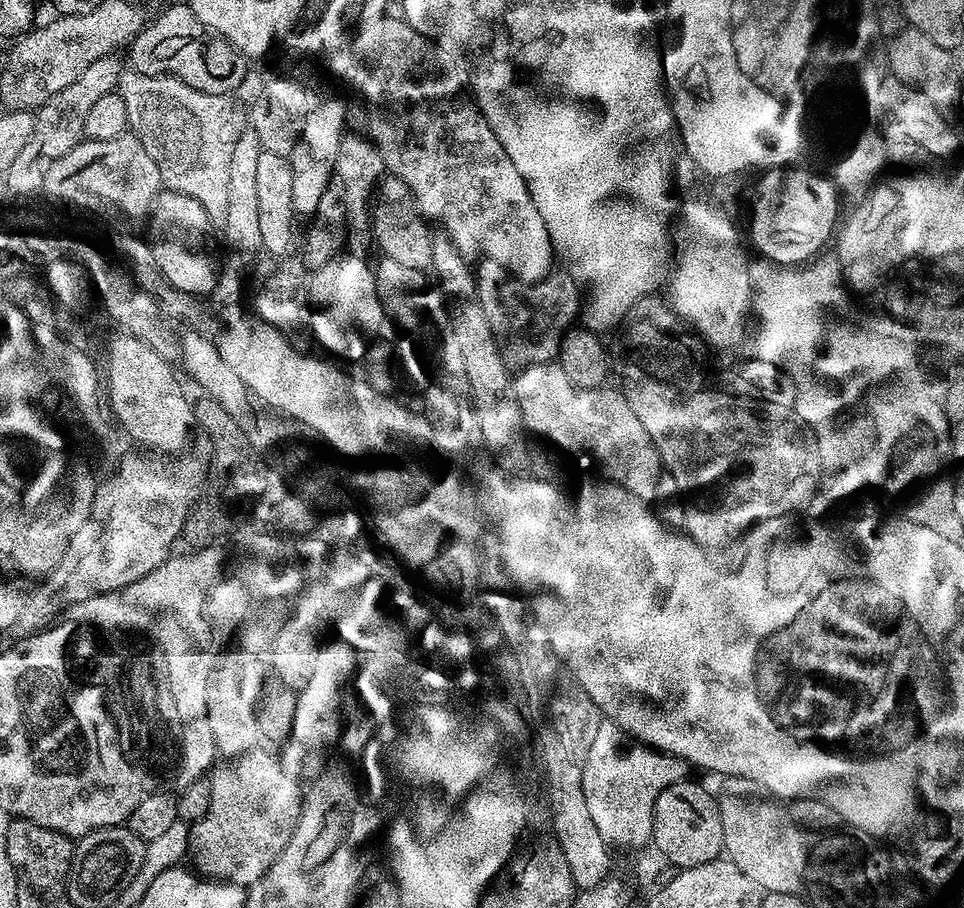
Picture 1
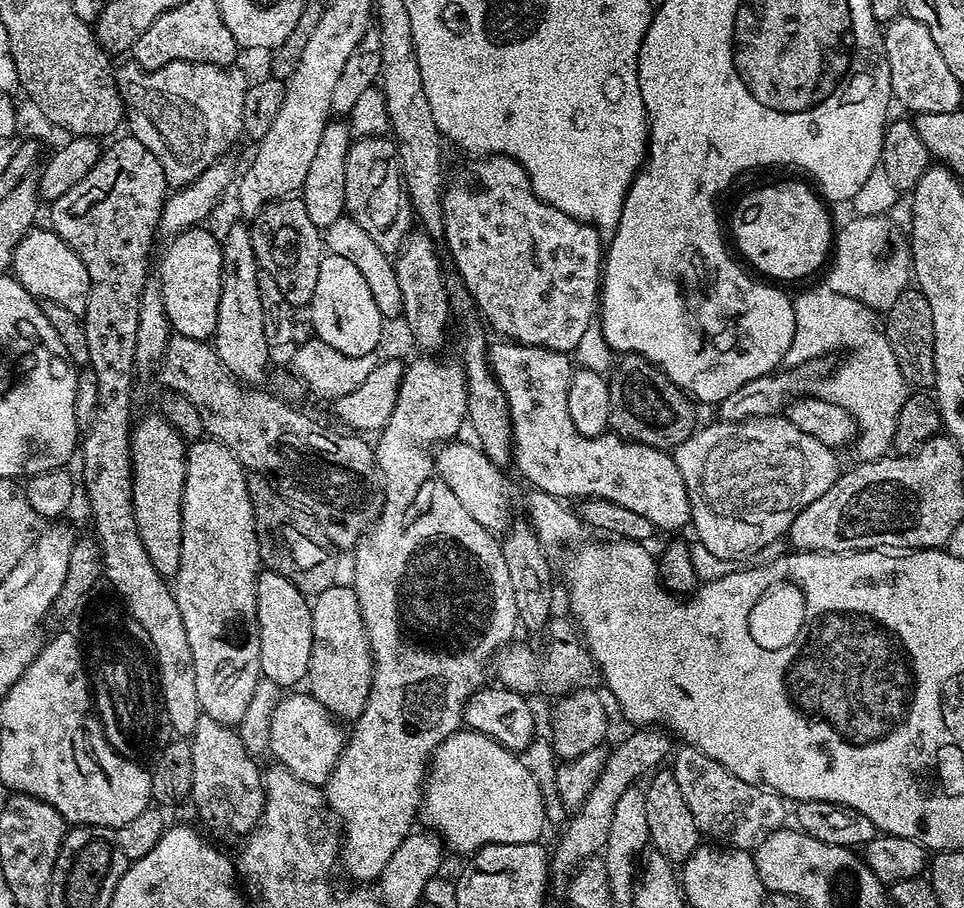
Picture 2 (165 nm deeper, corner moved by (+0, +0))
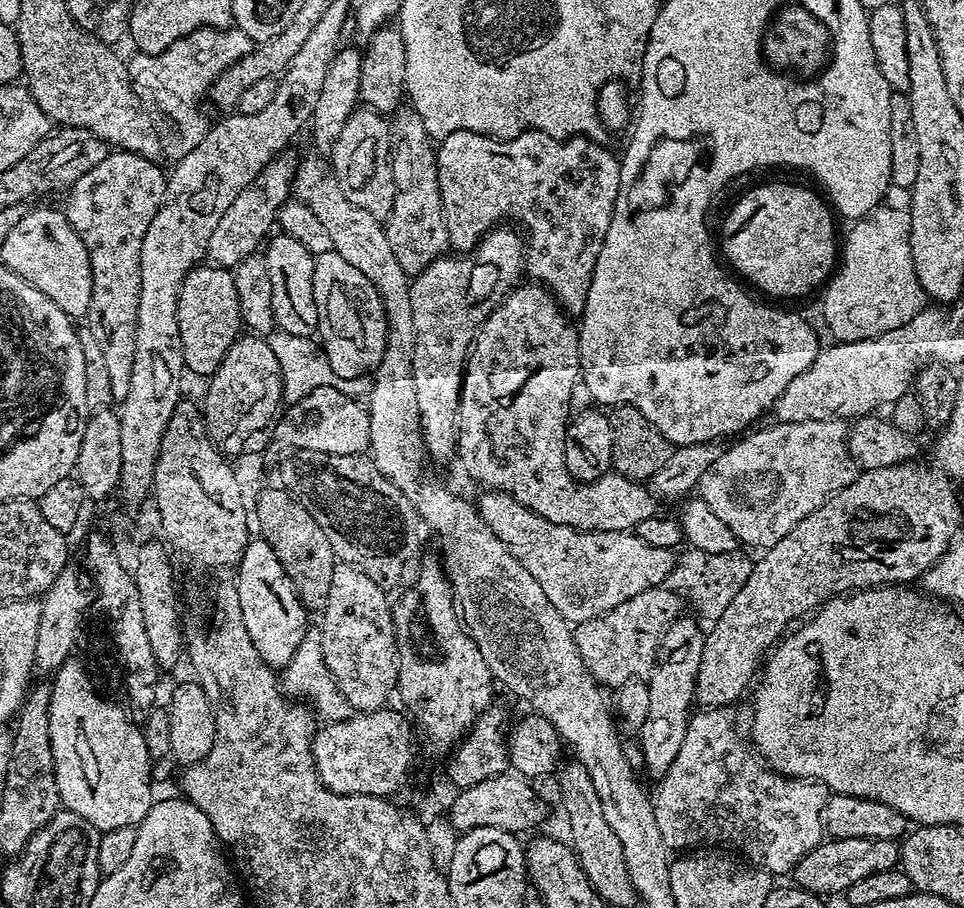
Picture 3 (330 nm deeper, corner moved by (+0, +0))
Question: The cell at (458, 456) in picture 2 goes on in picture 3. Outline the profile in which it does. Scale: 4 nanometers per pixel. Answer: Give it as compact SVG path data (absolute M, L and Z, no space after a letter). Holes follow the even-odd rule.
M484 490L481 493L480 504L478 500L480 519L490 526L490 530L494 530L494 534L498 534L498 538L502 538L506 550L510 550L510 554L514 554L514 558L518 558L518 562L530 570L538 586L542 586L546 598L550 598L550 606L554 606L554 610L558 610L558 614L562 614L562 618L573 626L590 618L598 618L614 610L614 606L622 606L626 598L634 598L634 594L642 594L642 590L661 587L676 564L677 557L673 549L650 546L642 542L635 531L583 532L534 514L534 510L522 506L522 502L505 492Z

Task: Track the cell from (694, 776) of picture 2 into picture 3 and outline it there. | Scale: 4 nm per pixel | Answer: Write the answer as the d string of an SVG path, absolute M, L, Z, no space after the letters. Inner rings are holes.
M705 708L693 711L688 719L686 738L682 738L678 758L674 758L667 774L659 777L656 792L654 788L652 805L654 818L658 818L658 830L662 830L662 842L669 850L696 850L701 846L729 844L741 852L739 855L747 863L757 868L773 874L791 873L800 859L825 839L824 807L829 789L815 780L794 780L773 772L753 751L749 741L740 737L730 713L728 708Z

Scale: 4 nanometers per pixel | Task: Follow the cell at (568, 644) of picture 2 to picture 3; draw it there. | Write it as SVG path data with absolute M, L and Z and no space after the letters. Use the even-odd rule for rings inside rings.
M663 586L647 588L634 598L626 598L622 606L614 606L598 618L575 625L574 635L578 654L597 684L608 690L621 688L631 680L644 680L656 669L656 656L660 652L660 639L669 624L680 619L682 599Z

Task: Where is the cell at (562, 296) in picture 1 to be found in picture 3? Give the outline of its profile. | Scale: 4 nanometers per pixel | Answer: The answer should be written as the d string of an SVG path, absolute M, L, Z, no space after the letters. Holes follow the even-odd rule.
M454 130L454 134L450 134L444 140L439 141L436 148L436 165L438 166L438 186L440 187L440 193L442 194L442 214L446 218L446 230L448 231L448 247L453 253L456 254L468 254L475 249L476 245L480 243L485 235L491 232L497 226L503 225L505 222L512 222L508 220L517 220L521 224L519 227L522 229L523 235L526 237L526 251L524 253L524 269L527 279L535 282L548 289L553 296L556 297L557 302L560 303L560 307L568 313L569 317L579 318L584 315L584 307L586 306L586 294L590 294L590 282L594 278L594 266L598 262L598 254L602 254L602 242L606 242L606 230L610 230L610 218L614 214L614 202L618 198L618 190L620 189L620 165L621 161L608 148L603 148L600 145L601 141L596 138L589 138L586 136L570 136L567 138L561 138L558 136L551 136L545 132L537 132L535 130L529 130L527 132L519 132L516 136L511 136L509 140L497 140L495 136L483 136L477 132L471 132L470 130Z

